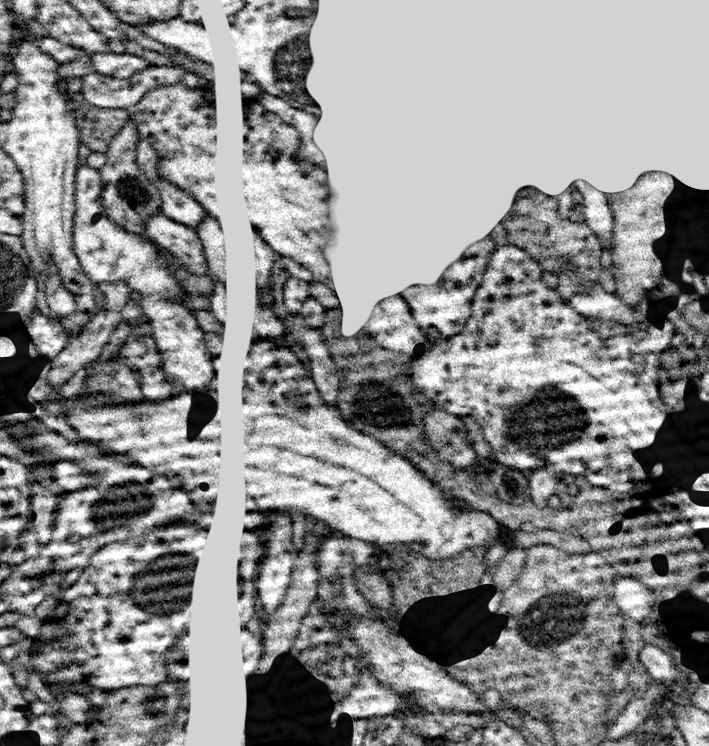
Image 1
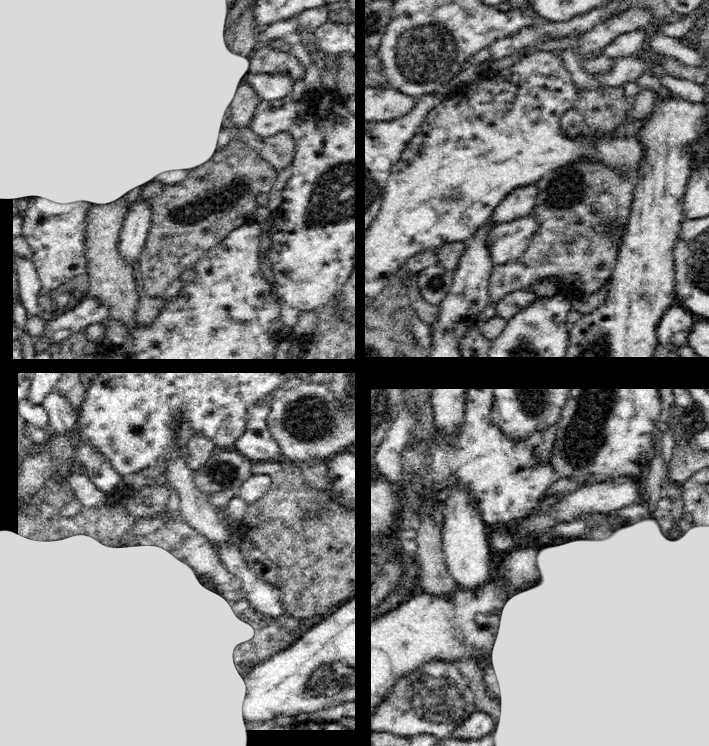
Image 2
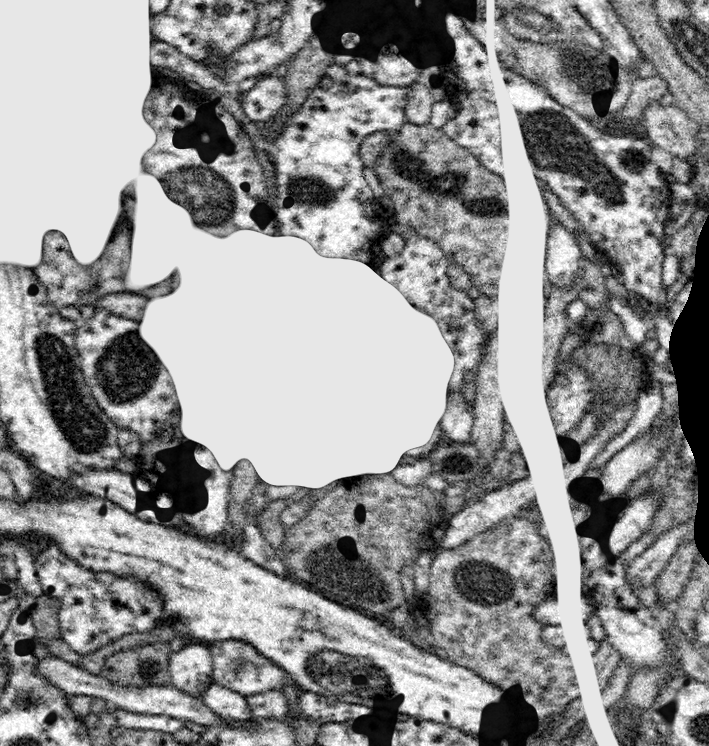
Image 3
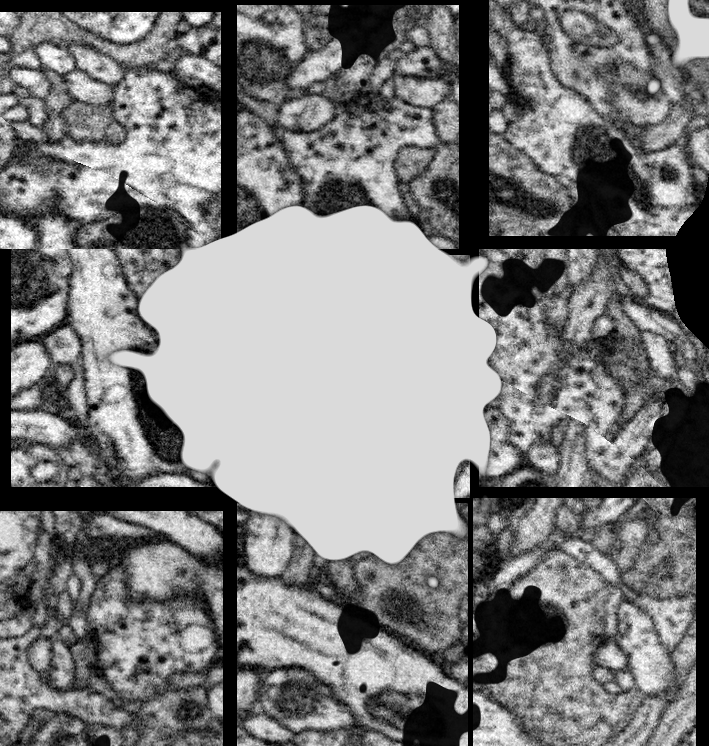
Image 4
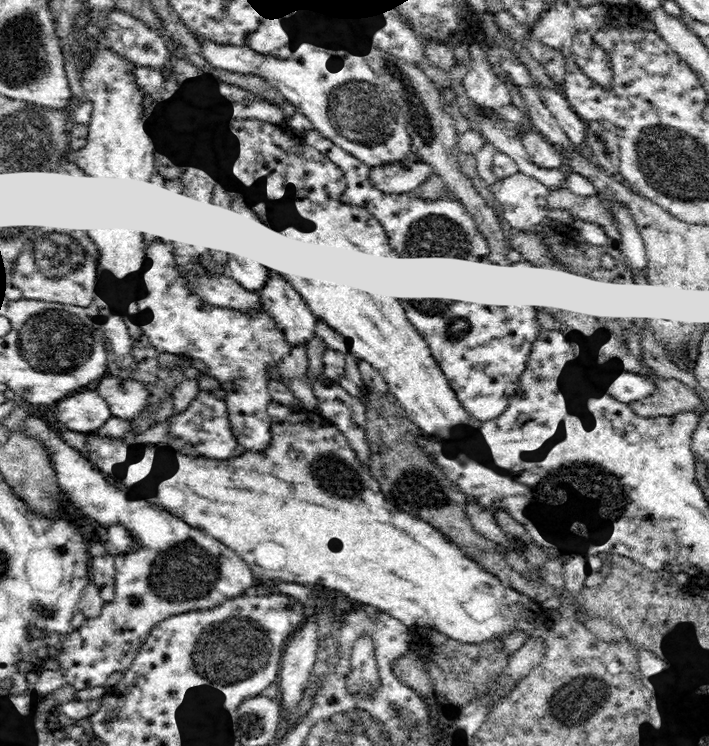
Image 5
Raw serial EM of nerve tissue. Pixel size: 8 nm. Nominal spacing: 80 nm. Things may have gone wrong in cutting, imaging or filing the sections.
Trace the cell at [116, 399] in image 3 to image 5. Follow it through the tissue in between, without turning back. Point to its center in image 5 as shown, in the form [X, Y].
[240, 348]

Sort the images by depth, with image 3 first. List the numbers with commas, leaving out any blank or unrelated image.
3, 4, 2, 1, 5

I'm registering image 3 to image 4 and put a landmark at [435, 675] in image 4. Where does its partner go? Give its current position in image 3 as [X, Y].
[379, 637]

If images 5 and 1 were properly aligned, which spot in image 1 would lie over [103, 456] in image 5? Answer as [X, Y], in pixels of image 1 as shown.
[41, 396]

